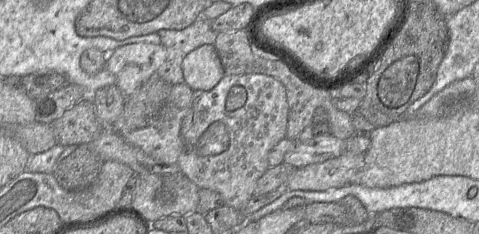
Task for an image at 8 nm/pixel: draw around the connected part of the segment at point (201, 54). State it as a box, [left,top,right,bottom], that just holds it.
[181,45,225,91]

